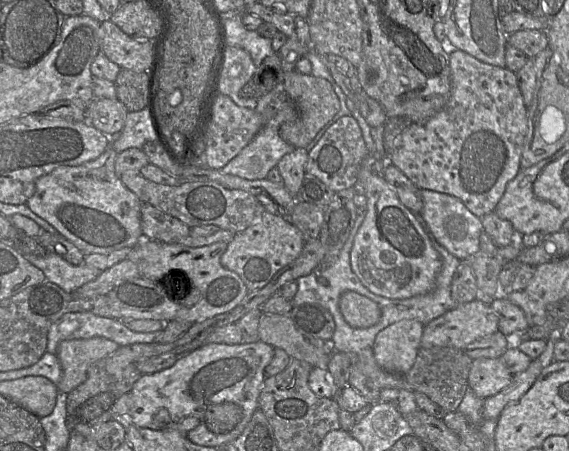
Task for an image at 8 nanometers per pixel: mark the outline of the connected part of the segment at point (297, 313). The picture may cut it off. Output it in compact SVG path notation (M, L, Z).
M308 303L294 306L289 316L305 338L332 339L335 330L334 320L322 306Z

